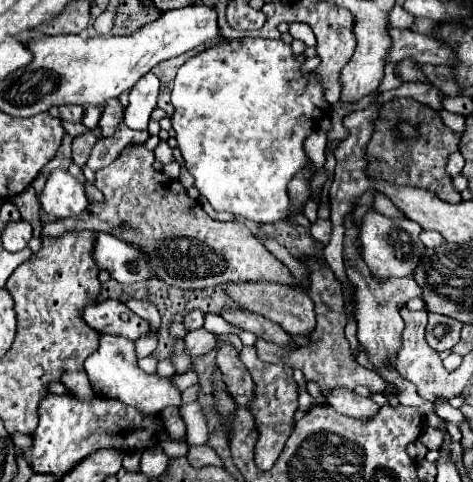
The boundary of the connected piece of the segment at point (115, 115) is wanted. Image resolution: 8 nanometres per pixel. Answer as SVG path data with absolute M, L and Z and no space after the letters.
M117 99L113 101L107 101L103 105L103 115L99 119L99 131L101 131L101 137L111 137L115 131L117 131L117 125L123 117L123 111L121 111L121 103Z

